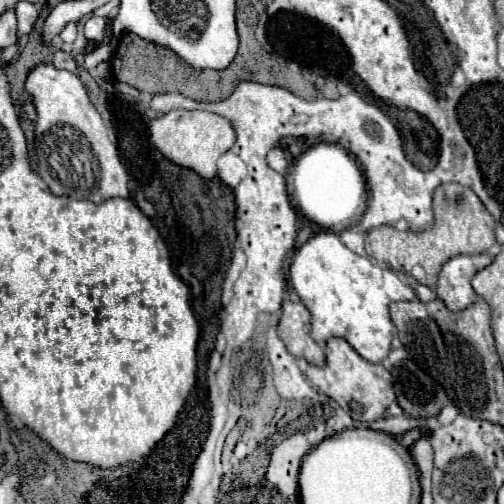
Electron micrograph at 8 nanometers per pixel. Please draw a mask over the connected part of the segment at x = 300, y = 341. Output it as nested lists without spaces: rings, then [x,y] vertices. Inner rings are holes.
[[[285,300],[281,310],[283,312],[277,324],[277,334],[287,346],[287,350],[293,356],[303,356],[307,362],[315,366],[323,366],[325,354],[309,334],[309,328],[311,328],[309,310],[301,302],[291,302],[291,300]]]

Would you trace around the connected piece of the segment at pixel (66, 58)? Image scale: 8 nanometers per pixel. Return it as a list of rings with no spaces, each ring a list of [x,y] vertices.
[[[57,50],[57,52],[55,52],[55,56],[53,56],[53,66],[55,66],[55,68],[69,70],[69,72],[75,72],[75,68],[77,68],[73,56],[67,54],[67,52],[63,52],[63,50]]]

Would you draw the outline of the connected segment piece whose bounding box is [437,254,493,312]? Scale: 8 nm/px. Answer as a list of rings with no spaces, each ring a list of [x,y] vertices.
[[[477,254],[477,256],[455,256],[451,258],[439,272],[437,296],[451,308],[453,312],[471,306],[477,300],[477,294],[471,286],[471,278],[489,266],[493,256]]]

